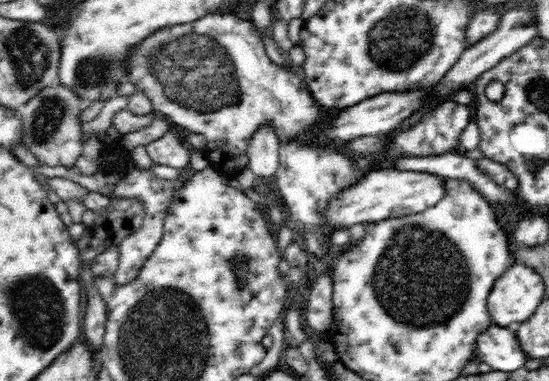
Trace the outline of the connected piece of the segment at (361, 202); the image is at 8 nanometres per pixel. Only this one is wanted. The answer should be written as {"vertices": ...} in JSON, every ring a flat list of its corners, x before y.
{"vertices":[[383,168,364,172,357,185,347,189,336,198,327,211,329,223,335,229,349,228,358,223,372,224,373,222,403,215,423,214,430,208,435,208,448,193,449,179,436,173]]}

